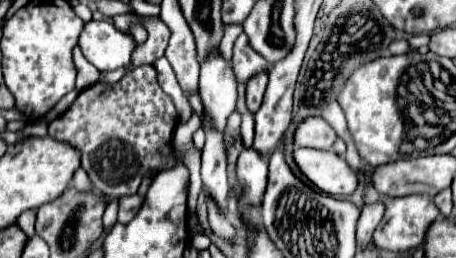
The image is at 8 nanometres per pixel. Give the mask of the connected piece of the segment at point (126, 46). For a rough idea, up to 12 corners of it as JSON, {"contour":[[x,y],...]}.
{"contour":[[85,22],[83,56],[101,72],[131,62],[133,36],[113,22]]}

